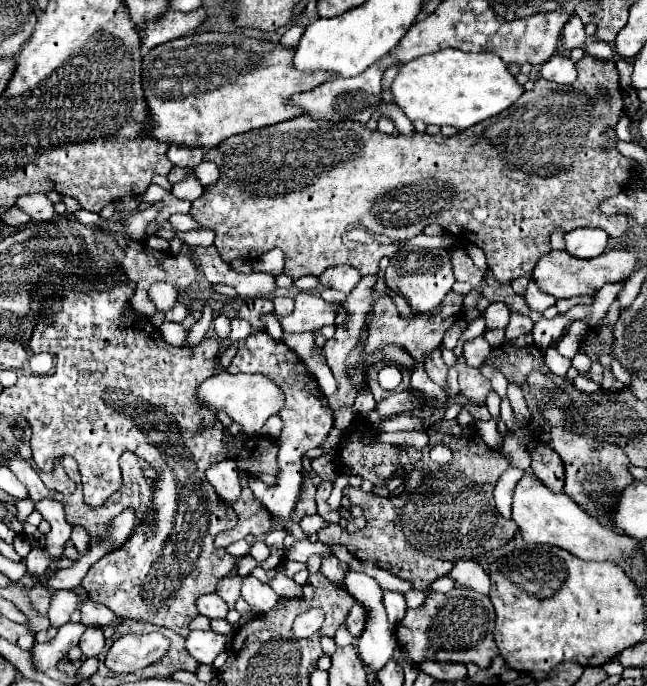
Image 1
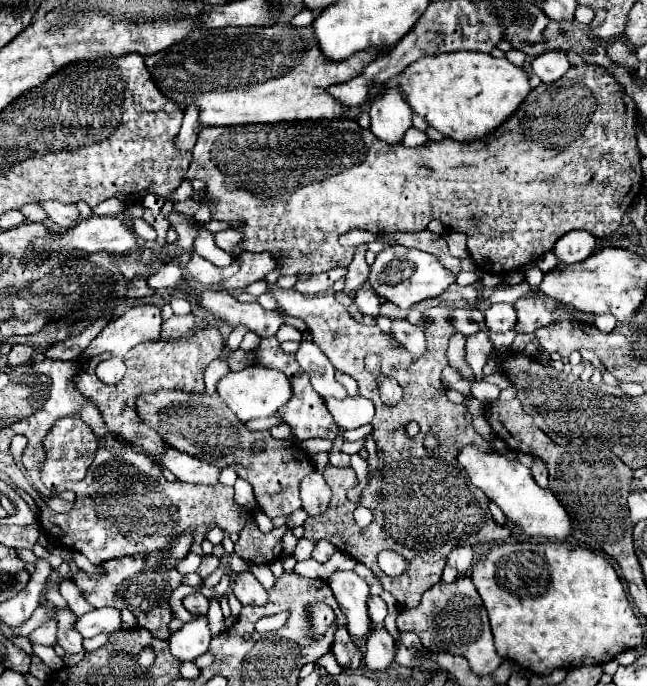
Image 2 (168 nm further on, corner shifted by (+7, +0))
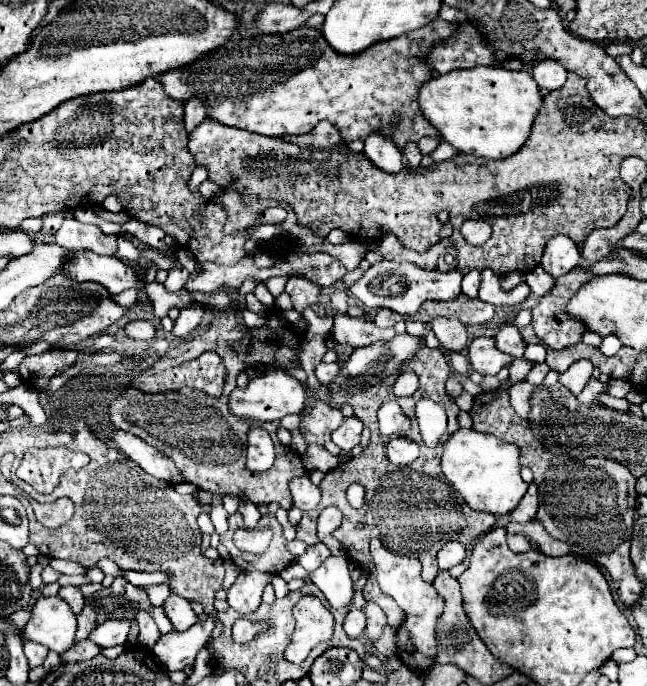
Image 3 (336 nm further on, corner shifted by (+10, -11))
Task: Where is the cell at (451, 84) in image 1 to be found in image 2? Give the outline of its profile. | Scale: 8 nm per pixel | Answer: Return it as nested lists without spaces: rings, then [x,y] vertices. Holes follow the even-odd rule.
[[[443,53],[423,57],[395,77],[409,107],[429,125],[455,141],[477,141],[499,129],[511,113],[531,93],[529,73],[507,59],[495,59],[487,53]]]

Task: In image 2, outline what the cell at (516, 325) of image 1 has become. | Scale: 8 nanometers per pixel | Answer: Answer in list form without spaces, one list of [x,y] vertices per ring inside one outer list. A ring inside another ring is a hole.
[[[547,295],[519,299],[515,303],[515,309],[519,315],[519,323],[517,323],[515,331],[533,333],[539,327],[547,327],[547,325],[555,325],[559,321],[565,321],[567,319],[565,315],[561,315],[561,317],[555,315],[557,307],[559,307],[559,303]]]

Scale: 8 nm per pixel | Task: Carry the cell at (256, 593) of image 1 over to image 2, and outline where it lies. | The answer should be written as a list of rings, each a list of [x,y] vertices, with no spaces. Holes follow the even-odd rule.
[[[251,571],[239,573],[233,583],[233,595],[243,605],[267,605],[267,591]]]

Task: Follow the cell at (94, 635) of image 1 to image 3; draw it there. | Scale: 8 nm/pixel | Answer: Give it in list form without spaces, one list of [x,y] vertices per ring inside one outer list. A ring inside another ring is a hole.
[[[60,596],[38,598],[22,636],[24,640],[40,642],[50,650],[64,654],[72,648],[76,638],[76,616]]]

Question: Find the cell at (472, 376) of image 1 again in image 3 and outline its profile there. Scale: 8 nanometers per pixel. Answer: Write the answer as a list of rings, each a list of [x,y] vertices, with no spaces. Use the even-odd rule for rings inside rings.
[[[436,318],[432,320],[430,326],[446,350],[454,350],[454,352],[466,350],[468,346],[466,326],[460,320],[456,322],[454,318]]]

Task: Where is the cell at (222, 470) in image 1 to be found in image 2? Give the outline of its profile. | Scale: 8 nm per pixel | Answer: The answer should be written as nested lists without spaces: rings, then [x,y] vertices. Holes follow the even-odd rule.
[[[171,447],[163,455],[157,455],[155,459],[161,461],[161,465],[169,469],[179,481],[187,481],[187,483],[215,485],[221,473],[219,467],[207,461],[201,461],[197,457],[191,457],[187,453],[181,453],[177,449],[171,449]]]

